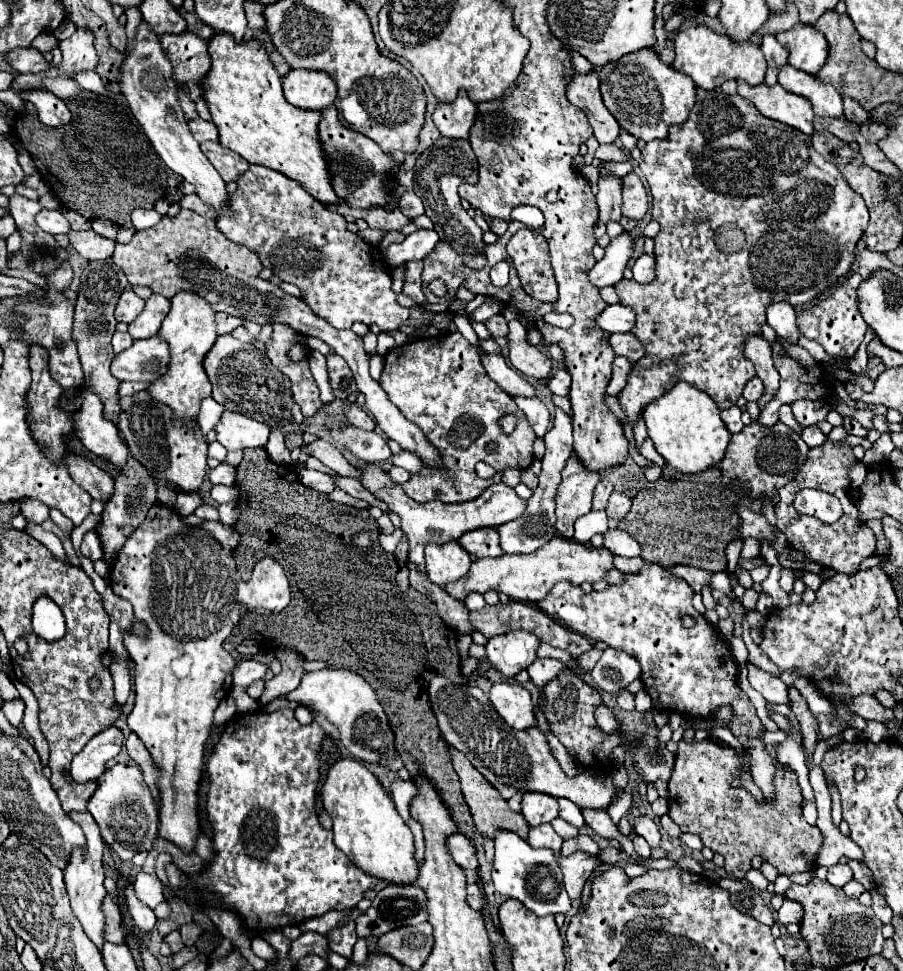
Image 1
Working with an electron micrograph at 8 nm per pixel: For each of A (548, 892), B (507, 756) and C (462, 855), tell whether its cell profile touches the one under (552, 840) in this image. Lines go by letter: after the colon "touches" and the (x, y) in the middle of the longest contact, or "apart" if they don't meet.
A: touches (541, 847)
B: apart
C: apart

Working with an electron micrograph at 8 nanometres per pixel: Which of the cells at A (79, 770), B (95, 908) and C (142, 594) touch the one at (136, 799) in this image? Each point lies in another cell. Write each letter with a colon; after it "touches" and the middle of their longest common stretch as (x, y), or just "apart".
A: touches (102, 773)
B: touches (97, 825)
C: touches (158, 820)

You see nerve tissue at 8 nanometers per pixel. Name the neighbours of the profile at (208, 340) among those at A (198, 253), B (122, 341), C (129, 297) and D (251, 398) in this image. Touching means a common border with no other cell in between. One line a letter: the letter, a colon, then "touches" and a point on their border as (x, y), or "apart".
A: touches (197, 295)
B: apart
C: apart
D: touches (205, 368)

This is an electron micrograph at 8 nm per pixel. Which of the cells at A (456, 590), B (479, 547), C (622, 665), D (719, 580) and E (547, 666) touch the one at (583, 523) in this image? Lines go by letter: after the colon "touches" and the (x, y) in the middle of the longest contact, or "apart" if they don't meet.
A: touches (579, 541)
B: apart
C: apart
D: apart
E: apart

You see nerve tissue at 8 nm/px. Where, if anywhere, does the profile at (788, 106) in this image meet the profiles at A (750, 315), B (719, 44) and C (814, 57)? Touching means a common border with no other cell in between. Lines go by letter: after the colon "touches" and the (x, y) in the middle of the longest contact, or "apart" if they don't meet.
A: touches (772, 117)
B: touches (749, 84)
C: apart

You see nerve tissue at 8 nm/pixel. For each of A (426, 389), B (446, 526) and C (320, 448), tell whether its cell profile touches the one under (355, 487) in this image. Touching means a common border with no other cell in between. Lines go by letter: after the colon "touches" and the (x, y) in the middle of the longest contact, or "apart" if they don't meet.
A: apart
B: touches (374, 494)
C: touches (348, 476)

